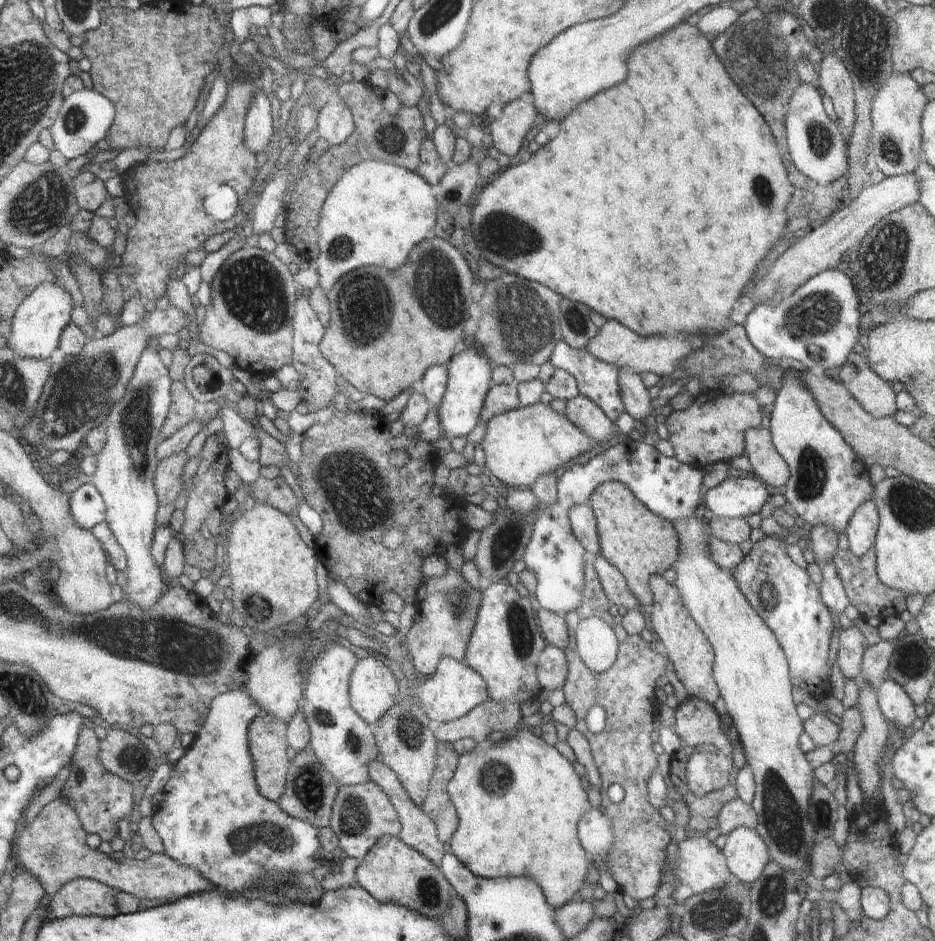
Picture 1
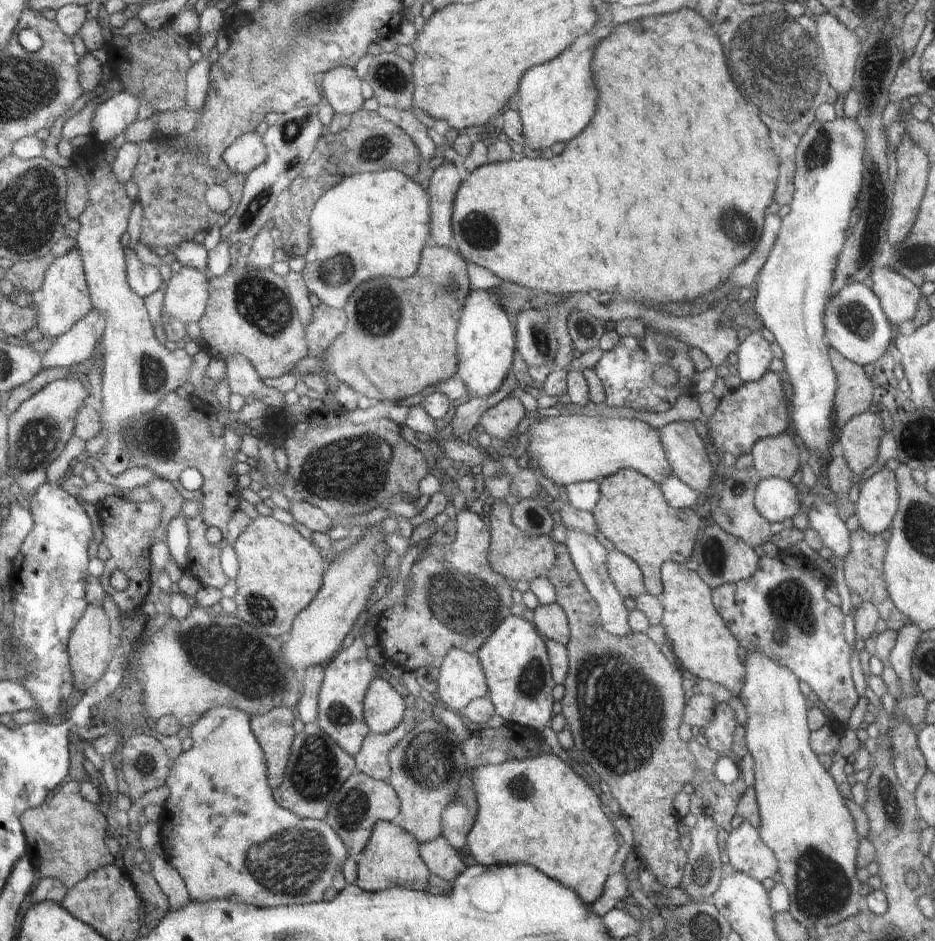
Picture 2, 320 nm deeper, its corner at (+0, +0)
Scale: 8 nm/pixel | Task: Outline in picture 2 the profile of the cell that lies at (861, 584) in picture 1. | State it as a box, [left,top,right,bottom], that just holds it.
[844,526,909,632]

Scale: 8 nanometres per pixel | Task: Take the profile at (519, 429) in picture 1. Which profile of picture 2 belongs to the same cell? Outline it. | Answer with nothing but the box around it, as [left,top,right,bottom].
[528,414,673,486]

